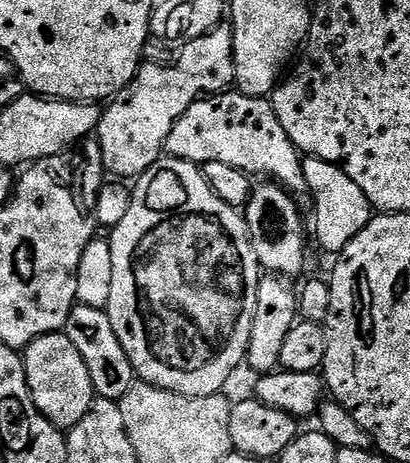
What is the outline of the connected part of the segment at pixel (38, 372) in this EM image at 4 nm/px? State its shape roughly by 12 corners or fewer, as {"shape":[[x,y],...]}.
{"shape":[[64,331],[23,350],[37,410],[75,428],[95,400],[79,347]]}

